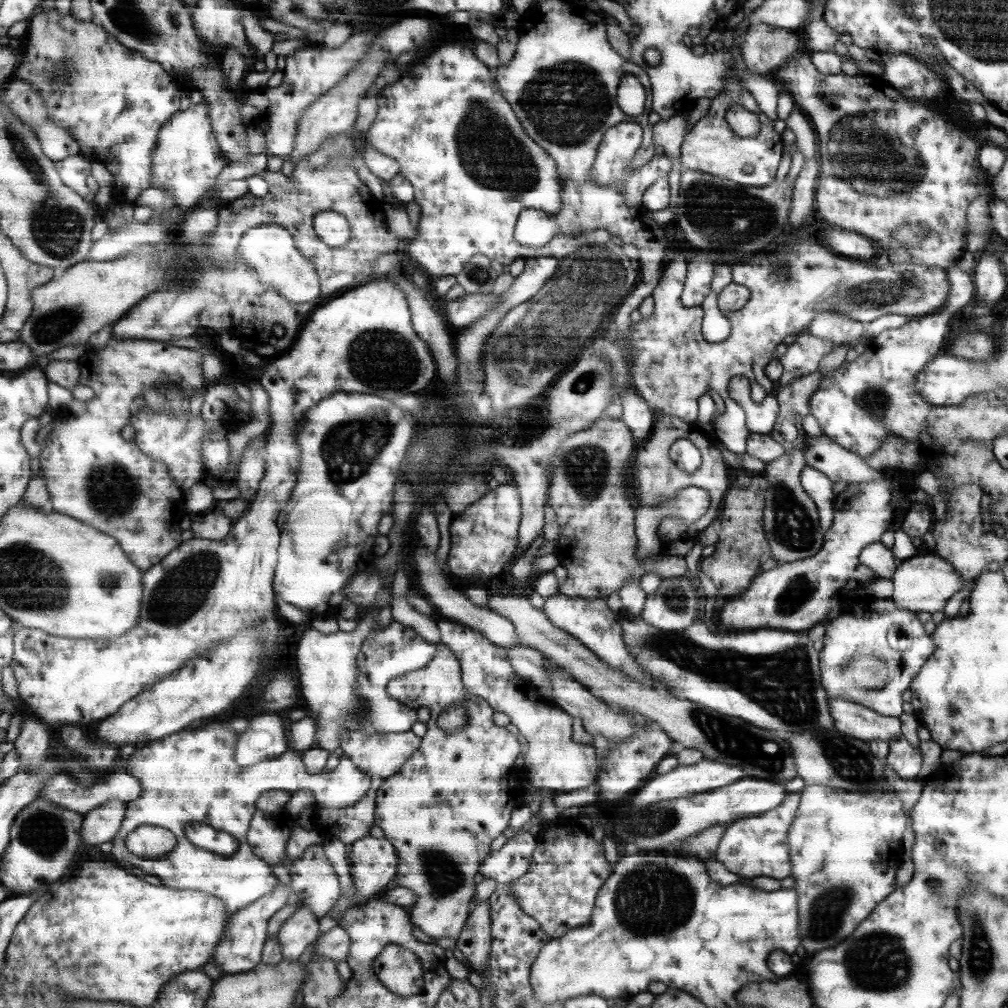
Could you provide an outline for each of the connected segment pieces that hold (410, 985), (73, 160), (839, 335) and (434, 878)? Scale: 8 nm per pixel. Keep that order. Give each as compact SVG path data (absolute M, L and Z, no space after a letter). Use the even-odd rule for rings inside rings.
M389 944L380 952L372 969L381 984L395 995L406 997L423 990L424 971L412 952Z
M83 154L69 156L57 161L56 167L66 185L74 188L85 201L93 203L96 191L91 191L87 186L87 177L91 176L93 170L93 161L89 157Z
M821 309L813 315L806 331L813 336L829 339L836 347L855 342L865 332L865 325L835 309Z
M438 642L435 646L436 654L428 666L401 674L389 681L388 695L402 703L410 700L417 708L429 708L430 717L415 752L400 764L395 774L381 783L374 800L375 826L383 831L384 839L391 843L396 854L392 884L395 887L408 888L413 893L414 903L409 909L412 926L420 937L428 941L447 937L455 940L458 937L457 934L460 934L459 930L469 914L469 900L475 890L473 878L477 874L477 868L490 851L491 840L498 838L509 822L511 796L513 810L522 805L519 796L521 788L517 788L519 780L513 776L513 760L519 750L515 735L509 734L505 727L499 728L491 722L491 712L494 711L492 707L463 688L460 661L443 643ZM457 703L462 704L466 721L458 731L445 732L437 726L437 717L450 704Z

